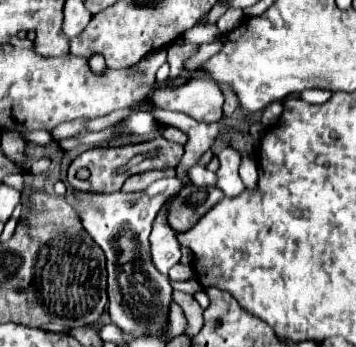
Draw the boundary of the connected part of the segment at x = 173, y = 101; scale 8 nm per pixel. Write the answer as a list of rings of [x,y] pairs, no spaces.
[[[196,70],[186,86],[166,86],[166,90],[158,90],[158,94],[154,94],[154,104],[166,110],[176,108],[194,120],[216,122],[222,118],[224,96],[214,78],[206,78],[202,70]]]

